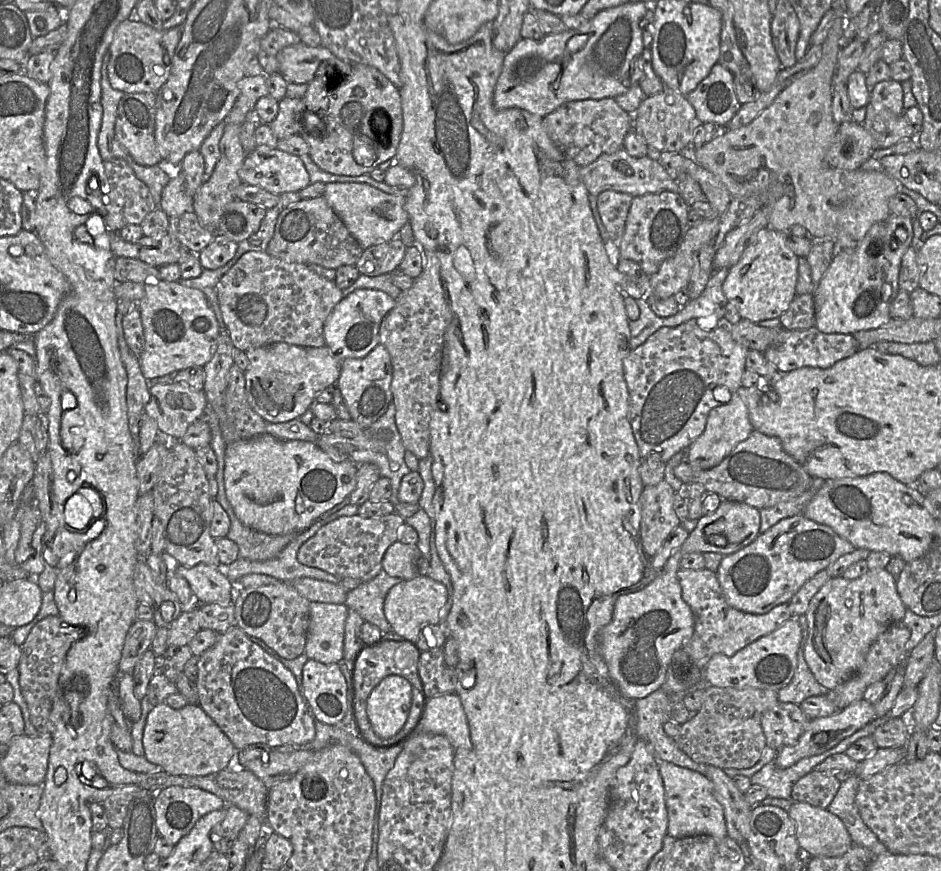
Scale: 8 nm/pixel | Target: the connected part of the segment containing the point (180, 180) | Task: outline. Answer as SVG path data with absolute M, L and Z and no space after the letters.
M166 162L158 164L170 176L170 180L162 191L162 198L159 204L170 218L174 218L193 211L194 196L188 194L186 184L180 166L174 167Z

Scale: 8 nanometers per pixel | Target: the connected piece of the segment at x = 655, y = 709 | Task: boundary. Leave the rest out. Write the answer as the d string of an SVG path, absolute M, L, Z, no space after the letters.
M660 687L635 702L637 735L650 745L657 759L697 771L706 776L708 765L699 763L682 751L676 740L668 736L664 724L669 718L671 698Z

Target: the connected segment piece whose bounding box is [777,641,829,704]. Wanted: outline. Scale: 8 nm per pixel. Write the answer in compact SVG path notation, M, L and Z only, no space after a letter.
M800 641L797 652L797 668L791 681L777 691L780 702L800 704L806 698L824 695L829 690L822 686L811 672L804 657L805 643Z

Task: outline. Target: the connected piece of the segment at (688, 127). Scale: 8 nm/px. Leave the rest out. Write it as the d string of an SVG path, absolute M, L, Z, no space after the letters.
M667 87L646 97L632 116L633 130L644 138L648 146L660 152L685 153L691 146L695 131L702 124L687 98Z

